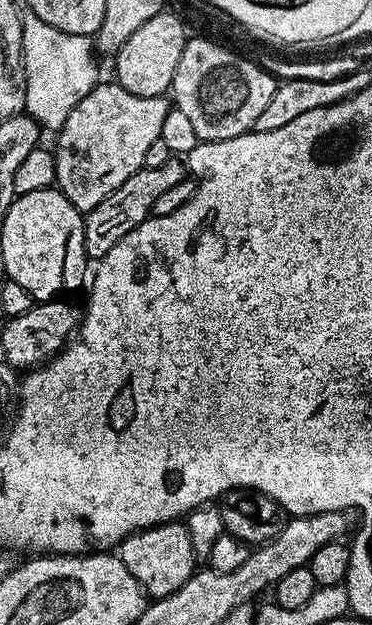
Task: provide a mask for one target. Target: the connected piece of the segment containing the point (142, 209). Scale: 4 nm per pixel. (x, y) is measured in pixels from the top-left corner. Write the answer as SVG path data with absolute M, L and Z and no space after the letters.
M172 156L164 164L160 164L160 168L143 166L141 170L128 176L128 180L124 180L124 184L116 188L116 192L104 196L104 200L100 200L96 208L85 211L84 248L87 259L100 260L108 256L110 249L115 244L120 244L120 240L124 240L124 236L128 236L132 228L144 224L144 220L153 215L157 198L165 190L180 184L180 180L184 180L187 176L187 163L181 157Z

